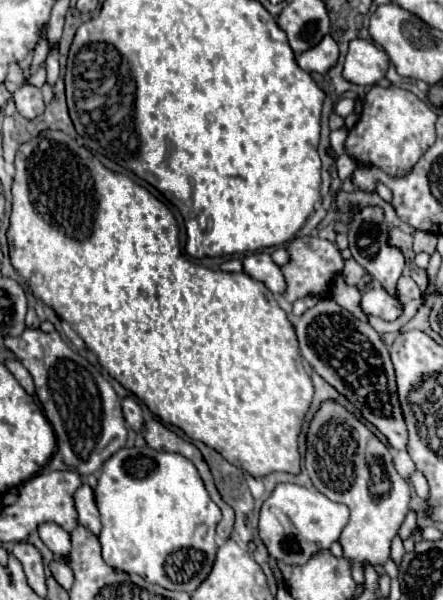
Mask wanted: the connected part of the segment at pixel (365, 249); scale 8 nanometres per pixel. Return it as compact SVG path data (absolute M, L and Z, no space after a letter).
M375 206L363 208L349 222L349 250L351 250L353 258L373 276L373 280L377 280L393 298L397 298L401 302L401 298L397 294L397 280L403 272L405 258L403 258L401 250L387 244L387 236L389 236L389 226L383 220L383 210L381 208L375 208Z

